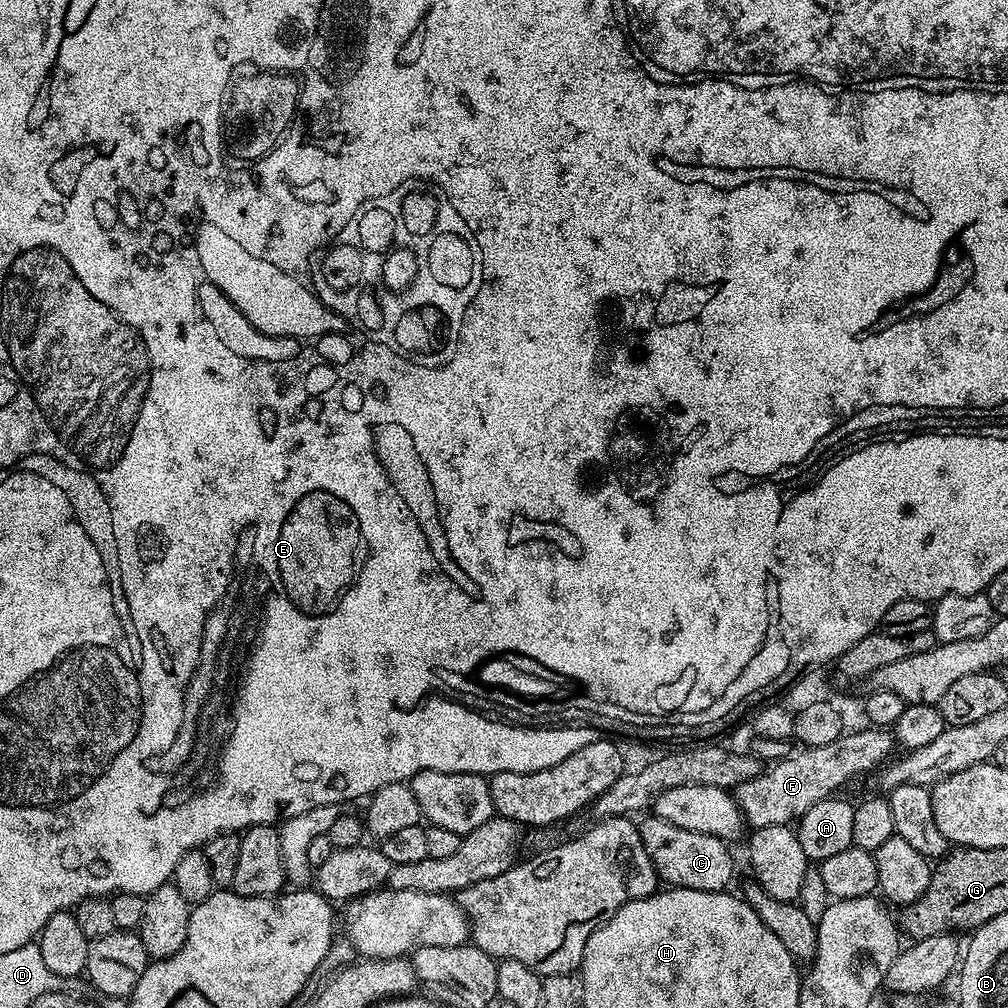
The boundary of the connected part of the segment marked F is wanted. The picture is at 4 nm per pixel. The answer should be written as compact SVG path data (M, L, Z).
M864 726L861 732L849 731L840 736L830 746L817 748L801 747L800 752L793 751L786 760L777 760L769 770L750 778L750 782L742 782L734 790L736 805L742 810L745 821L753 829L766 826L791 825L799 821L810 806L829 799L847 780L868 772L878 764L883 765L889 759L894 737L891 731L882 728Z

